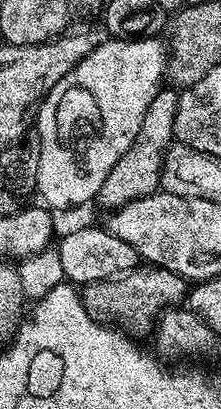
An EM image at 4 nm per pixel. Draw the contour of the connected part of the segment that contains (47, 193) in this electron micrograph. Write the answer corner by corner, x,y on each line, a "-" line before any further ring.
159,36
104,40
47,93
37,111
41,165
37,167
35,190
44,198
42,201
48,207
56,211
67,210
70,206
83,206
86,202
94,203
98,199
101,184
105,184
105,176
113,172
113,164
125,156
137,132
141,132
141,120
145,120
145,112
153,96
157,96
164,85
168,53
168,43

